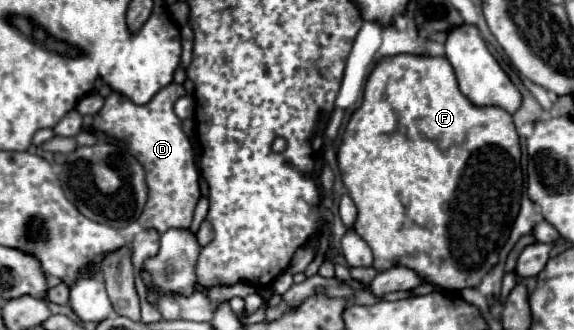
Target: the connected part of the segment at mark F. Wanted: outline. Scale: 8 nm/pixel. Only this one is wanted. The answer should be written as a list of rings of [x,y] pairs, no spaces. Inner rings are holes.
[[[398,54],[392,58],[384,58],[370,74],[362,106],[352,114],[342,144],[338,148],[338,168],[342,172],[342,182],[348,188],[350,198],[358,208],[358,218],[354,230],[362,236],[374,252],[374,268],[378,272],[390,270],[392,266],[406,266],[414,270],[426,282],[438,286],[440,290],[464,290],[464,288],[478,288],[482,278],[498,264],[498,252],[506,244],[512,224],[520,212],[520,200],[524,192],[524,178],[520,166],[520,140],[512,122],[512,116],[502,108],[478,108],[474,106],[458,88],[454,70],[446,58],[434,56],[414,56],[414,54]]]

